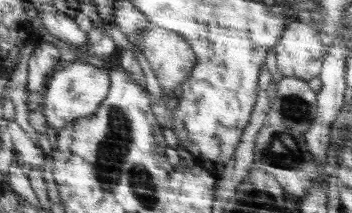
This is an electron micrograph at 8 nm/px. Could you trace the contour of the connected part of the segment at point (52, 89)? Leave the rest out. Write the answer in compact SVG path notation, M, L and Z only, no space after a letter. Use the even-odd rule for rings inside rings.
M82 60L67 63L61 72L57 72L53 76L48 88L43 115L45 115L48 125L51 126L51 130L57 133L66 124L75 120L92 118L99 110L100 104L104 102L105 96L108 96L107 90L110 90L107 70L99 70L99 67L95 68Z

